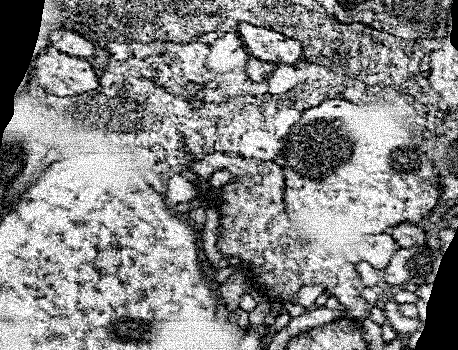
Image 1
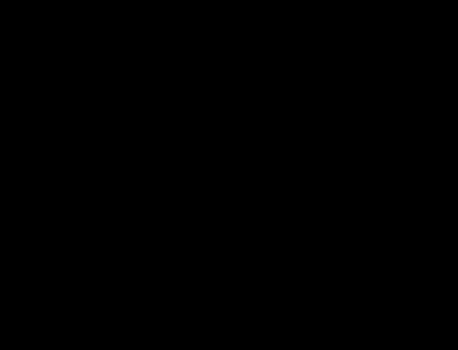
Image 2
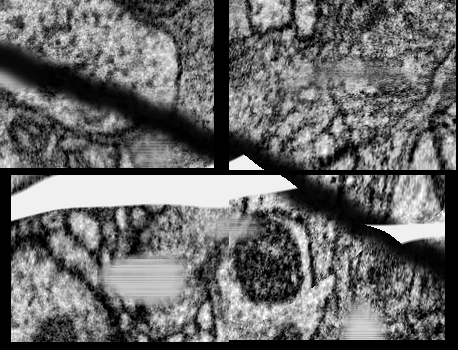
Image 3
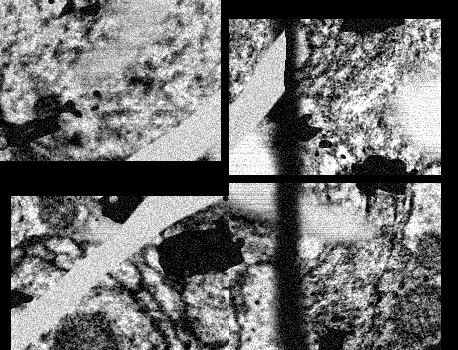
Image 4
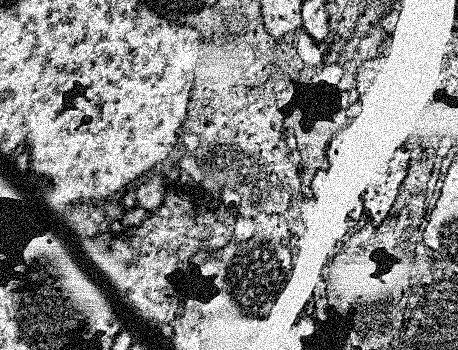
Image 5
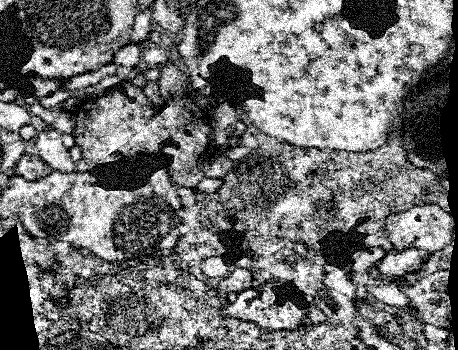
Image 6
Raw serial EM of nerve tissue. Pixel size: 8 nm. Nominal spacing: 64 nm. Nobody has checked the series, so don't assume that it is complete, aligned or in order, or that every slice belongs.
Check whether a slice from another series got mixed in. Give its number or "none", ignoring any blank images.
none

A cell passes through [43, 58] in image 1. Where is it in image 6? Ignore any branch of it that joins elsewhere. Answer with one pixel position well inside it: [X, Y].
[429, 228]

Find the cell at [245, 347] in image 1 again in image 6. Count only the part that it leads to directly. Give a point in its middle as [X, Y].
[129, 56]

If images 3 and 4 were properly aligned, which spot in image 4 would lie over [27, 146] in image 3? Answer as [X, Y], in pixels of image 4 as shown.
[59, 215]

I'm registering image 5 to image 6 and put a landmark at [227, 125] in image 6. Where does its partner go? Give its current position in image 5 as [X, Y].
[164, 194]

